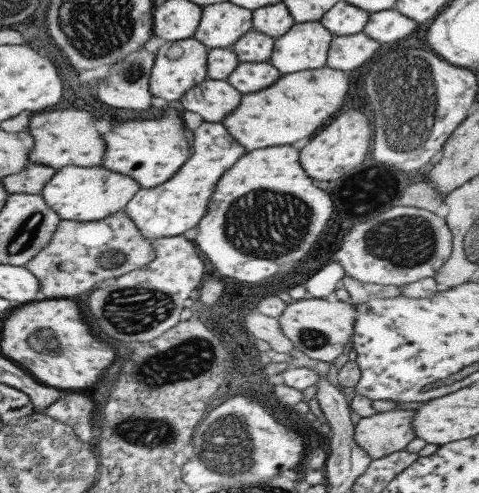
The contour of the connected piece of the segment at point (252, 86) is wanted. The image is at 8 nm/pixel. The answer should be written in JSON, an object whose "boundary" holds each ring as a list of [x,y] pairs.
{"boundary":[[[238,62],[226,81],[240,93],[252,93],[270,87],[278,77],[280,73],[270,63]]]}

